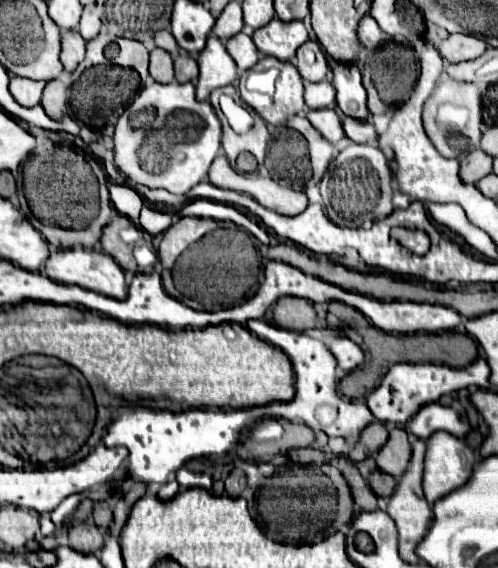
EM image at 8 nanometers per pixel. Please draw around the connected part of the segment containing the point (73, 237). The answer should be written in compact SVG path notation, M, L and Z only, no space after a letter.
M103 196L101 200L101 214L97 216L97 220L93 220L93 224L85 230L63 230L57 226L39 226L39 232L47 236L47 240L51 240L51 244L57 244L61 248L85 248L85 250L93 250L99 244L101 238L101 230L105 228L105 224L111 220L111 202L107 196Z

